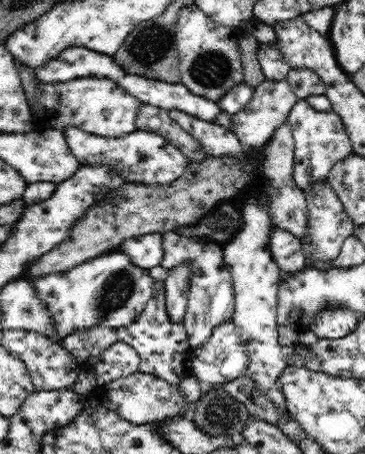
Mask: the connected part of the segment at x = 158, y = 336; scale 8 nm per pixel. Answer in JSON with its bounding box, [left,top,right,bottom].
[116,281,193,385]

